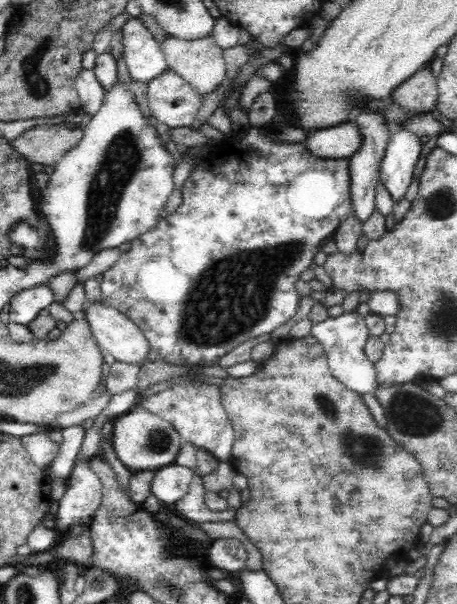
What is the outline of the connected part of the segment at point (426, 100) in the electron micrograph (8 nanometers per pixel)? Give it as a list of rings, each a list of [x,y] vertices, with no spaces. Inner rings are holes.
[[[428,67],[417,71],[391,93],[388,102],[416,113],[431,112],[438,97],[436,77]]]

